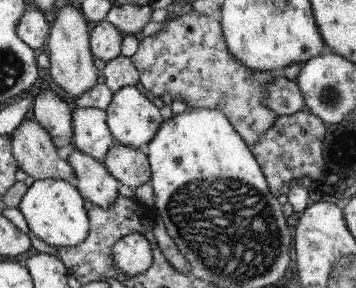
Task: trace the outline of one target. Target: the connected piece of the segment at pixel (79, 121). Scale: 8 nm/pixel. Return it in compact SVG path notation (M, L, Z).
M76 107L73 112L74 147L103 162L116 143L109 130L106 111L92 107Z

